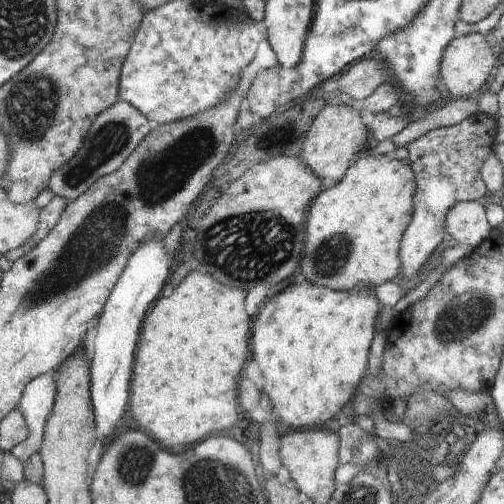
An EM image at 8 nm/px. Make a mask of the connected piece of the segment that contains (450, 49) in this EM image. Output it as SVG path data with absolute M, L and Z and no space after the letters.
M473 32L452 39L442 53L439 64L439 78L445 84L446 92L450 92L455 99L477 97L494 77L497 58L487 36Z

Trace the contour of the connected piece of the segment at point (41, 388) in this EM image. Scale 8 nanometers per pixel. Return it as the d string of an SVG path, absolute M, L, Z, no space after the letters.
M52 373L41 375L32 380L24 390L17 409L24 416L28 426L28 438L18 446L14 446L10 454L20 460L20 464L28 462L34 454L40 452L46 421L50 418L57 393L57 382Z

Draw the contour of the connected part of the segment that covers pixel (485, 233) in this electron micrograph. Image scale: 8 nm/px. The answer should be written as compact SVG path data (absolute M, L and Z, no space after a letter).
M458 201L453 204L445 218L445 232L458 244L470 244L474 249L480 246L492 233L484 202Z

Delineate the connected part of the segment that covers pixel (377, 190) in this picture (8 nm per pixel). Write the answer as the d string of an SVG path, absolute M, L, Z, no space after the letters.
M376 153L354 161L344 178L336 186L320 191L310 206L308 240L300 262L300 270L304 272L304 276L318 286L328 286L337 291L349 291L358 283L377 287L396 278L403 268L399 253L400 243L404 231L412 222L416 189L415 174L410 164Z

